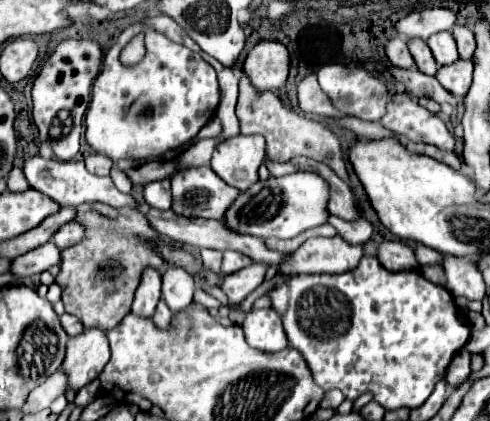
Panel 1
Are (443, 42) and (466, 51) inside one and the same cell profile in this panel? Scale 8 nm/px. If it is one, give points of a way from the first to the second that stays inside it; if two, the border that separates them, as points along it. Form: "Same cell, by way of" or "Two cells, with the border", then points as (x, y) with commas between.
Two cells, with the border (451, 30), (452, 35), (454, 36), (454, 39), (457, 43), (459, 58)

